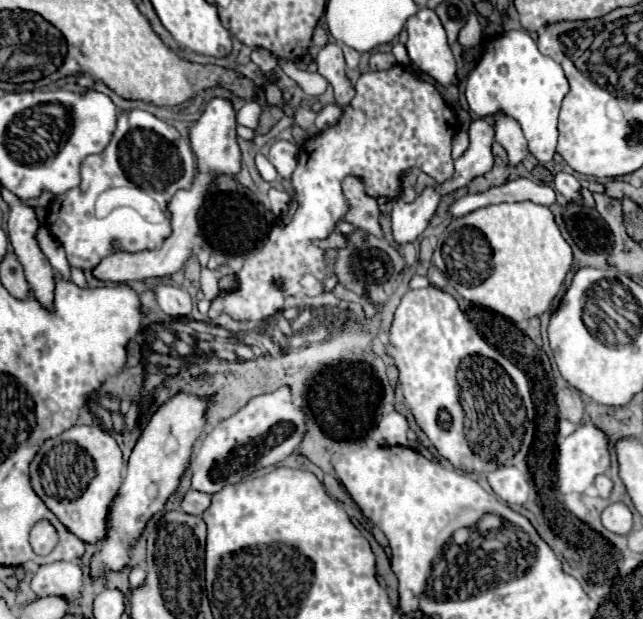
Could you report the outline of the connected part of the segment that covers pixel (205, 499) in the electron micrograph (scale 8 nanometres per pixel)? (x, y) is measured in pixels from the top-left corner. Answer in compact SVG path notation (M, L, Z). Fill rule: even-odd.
M188 490L182 500L182 510L186 514L194 514L194 516L200 516L208 506L210 506L210 496L204 492L198 492L198 490Z

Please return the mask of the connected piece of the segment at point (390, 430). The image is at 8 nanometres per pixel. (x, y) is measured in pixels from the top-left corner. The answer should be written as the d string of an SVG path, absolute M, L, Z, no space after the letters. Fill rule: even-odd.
M390 412L386 416L382 416L376 424L376 430L380 432L380 436L384 438L384 442L388 446L406 446L406 432L408 432L408 420L398 414L398 412Z

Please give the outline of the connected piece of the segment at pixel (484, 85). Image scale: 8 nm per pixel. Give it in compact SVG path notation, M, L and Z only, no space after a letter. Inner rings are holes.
M508 30L502 32L494 38L490 38L484 44L484 54L478 60L478 64L474 66L474 70L468 74L466 80L466 100L470 110L478 116L478 118L486 118L492 114L506 114L512 120L516 120L524 132L524 138L528 140L528 148L530 152L540 160L540 162L548 162L552 160L554 152L556 152L556 138L558 138L558 112L560 112L560 104L562 98L568 92L568 80L562 72L562 66L552 62L552 58L540 54L536 42L530 38L528 32L524 30Z

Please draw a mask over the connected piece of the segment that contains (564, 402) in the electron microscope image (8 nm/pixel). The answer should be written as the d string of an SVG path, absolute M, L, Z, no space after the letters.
M566 388L566 390L560 390L556 394L556 404L558 404L558 412L562 418L574 422L574 424L580 424L582 422L582 416L584 416L584 402L580 398L580 394L572 388Z

